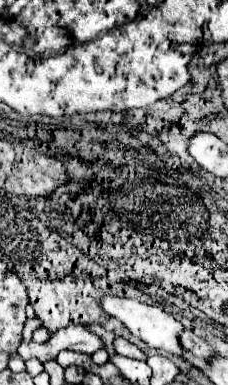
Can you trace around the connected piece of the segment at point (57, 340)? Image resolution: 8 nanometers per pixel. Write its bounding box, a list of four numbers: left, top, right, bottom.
[17,325,105,361]

